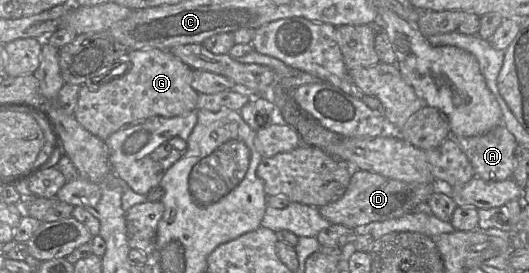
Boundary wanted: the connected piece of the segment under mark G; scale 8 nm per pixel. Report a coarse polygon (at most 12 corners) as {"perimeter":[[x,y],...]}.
{"perimeter":[[128,50],[131,69],[80,86],[73,115],[105,141],[198,109],[193,69],[168,50]]}

